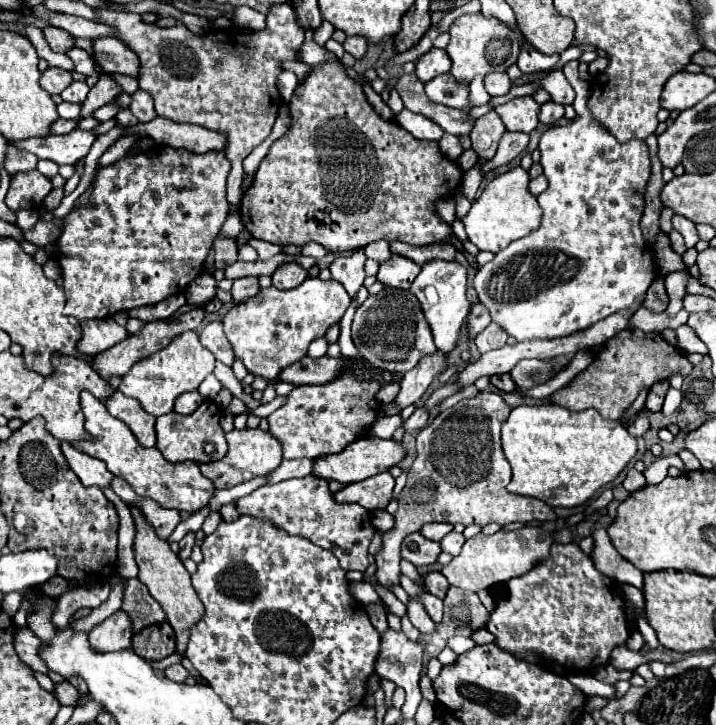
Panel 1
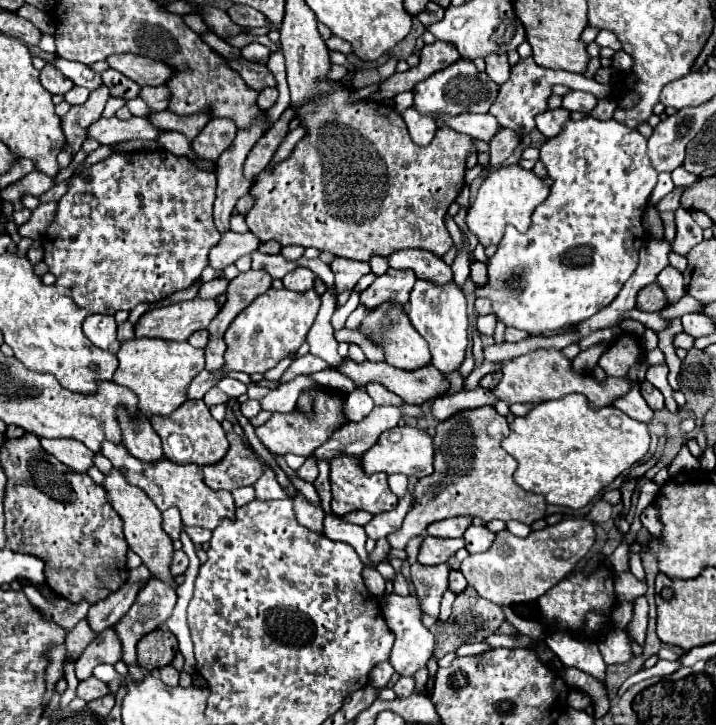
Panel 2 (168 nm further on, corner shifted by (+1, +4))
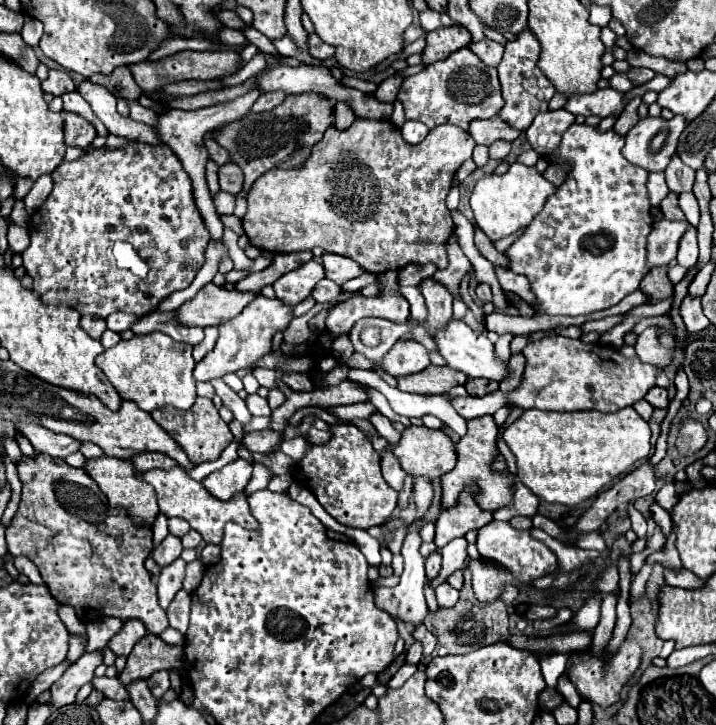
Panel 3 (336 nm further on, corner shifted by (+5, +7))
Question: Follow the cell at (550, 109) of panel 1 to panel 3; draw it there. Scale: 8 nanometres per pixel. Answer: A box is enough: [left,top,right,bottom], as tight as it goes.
[526,110,574,156]

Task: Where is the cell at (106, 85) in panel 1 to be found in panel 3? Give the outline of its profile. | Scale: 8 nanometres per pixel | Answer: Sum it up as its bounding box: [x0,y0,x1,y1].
[64,114,96,148]

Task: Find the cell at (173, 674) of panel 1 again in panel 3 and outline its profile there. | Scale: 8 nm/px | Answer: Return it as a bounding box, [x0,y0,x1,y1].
[146,670,170,700]

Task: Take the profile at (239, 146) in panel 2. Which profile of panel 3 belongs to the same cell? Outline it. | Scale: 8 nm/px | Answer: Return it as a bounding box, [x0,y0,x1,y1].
[250,90,286,112]

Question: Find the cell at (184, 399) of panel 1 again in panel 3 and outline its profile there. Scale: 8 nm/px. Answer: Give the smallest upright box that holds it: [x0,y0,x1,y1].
[194,294,292,380]

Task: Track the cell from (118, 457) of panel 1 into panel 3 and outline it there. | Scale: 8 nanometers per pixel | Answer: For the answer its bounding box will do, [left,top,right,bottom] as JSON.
[138,466,258,544]

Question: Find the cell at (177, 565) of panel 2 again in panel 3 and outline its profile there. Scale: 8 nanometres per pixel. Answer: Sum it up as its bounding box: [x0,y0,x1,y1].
[158,558,186,610]

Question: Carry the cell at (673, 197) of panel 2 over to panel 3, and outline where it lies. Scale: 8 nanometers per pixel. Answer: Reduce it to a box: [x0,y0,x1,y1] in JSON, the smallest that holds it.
[666,154,696,192]

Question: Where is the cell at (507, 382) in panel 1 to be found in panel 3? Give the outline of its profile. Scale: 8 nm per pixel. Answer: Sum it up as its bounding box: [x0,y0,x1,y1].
[466,378,498,396]

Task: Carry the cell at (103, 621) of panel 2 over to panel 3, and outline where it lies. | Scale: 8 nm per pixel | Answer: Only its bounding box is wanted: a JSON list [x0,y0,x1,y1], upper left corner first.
[154,534,184,566]

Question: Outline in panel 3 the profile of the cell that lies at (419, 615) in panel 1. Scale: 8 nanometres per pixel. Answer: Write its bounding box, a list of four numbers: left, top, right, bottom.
[430,536,468,588]

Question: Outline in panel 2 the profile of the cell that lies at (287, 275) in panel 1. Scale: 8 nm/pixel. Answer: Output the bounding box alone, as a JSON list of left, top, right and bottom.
[282,267,316,291]

